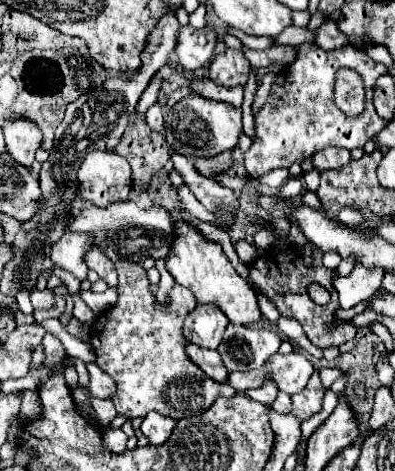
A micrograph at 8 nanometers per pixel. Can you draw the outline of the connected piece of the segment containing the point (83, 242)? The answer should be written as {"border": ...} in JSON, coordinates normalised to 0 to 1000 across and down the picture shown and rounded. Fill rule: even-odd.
{"border":[[[167,490],[152,503],[152,512],[132,520],[127,550],[137,554],[142,567],[167,571],[172,580],[182,580],[203,597],[213,597],[218,584],[223,584],[223,567],[218,567],[213,541],[233,524],[233,516],[238,512],[233,512],[233,499],[228,495]]]}

